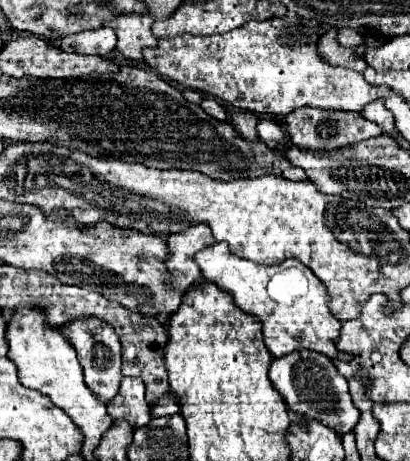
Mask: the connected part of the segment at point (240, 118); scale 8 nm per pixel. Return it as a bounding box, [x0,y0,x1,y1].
[232,111,258,141]

